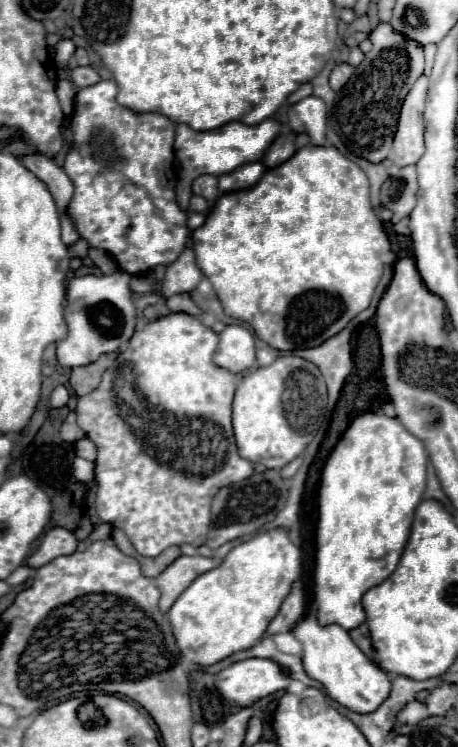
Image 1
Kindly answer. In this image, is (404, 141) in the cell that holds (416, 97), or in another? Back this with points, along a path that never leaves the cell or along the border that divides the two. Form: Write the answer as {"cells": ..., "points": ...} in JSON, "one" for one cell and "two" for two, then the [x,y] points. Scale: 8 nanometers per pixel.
{"cells":"one","points":[[412,120]]}

